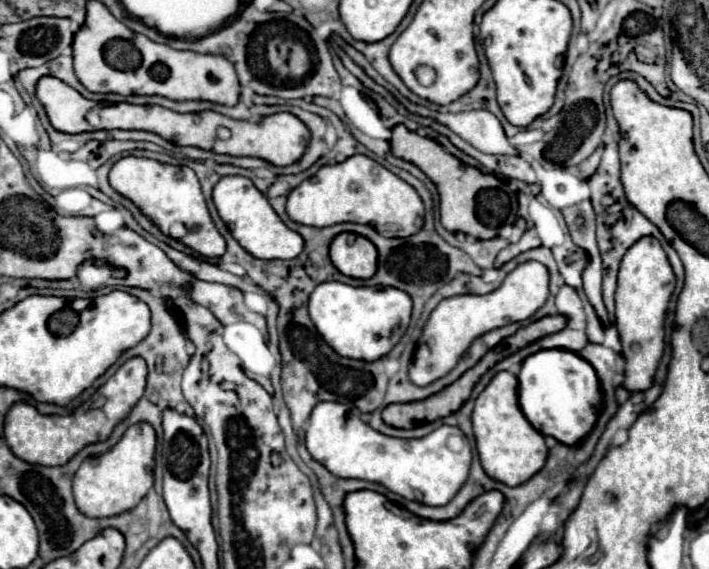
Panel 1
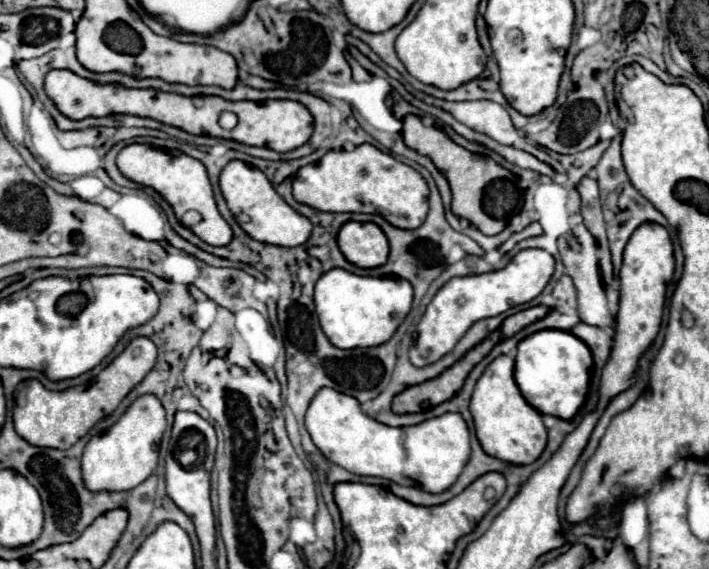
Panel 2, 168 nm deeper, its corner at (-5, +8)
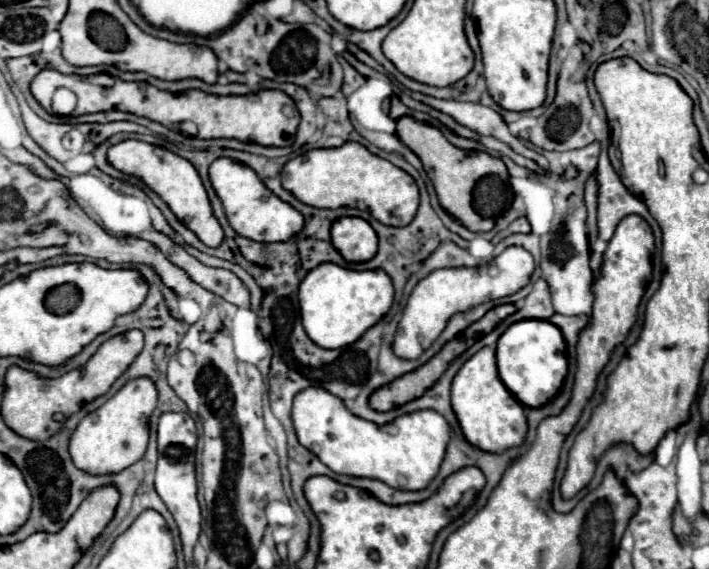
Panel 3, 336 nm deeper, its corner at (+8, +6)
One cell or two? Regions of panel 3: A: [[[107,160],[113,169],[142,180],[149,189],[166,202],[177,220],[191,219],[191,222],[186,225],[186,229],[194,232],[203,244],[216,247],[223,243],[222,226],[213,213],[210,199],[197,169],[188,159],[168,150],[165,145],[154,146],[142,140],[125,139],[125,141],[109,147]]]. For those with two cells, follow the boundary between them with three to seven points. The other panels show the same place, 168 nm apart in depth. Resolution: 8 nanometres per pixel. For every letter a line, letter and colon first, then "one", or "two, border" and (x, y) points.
A: one

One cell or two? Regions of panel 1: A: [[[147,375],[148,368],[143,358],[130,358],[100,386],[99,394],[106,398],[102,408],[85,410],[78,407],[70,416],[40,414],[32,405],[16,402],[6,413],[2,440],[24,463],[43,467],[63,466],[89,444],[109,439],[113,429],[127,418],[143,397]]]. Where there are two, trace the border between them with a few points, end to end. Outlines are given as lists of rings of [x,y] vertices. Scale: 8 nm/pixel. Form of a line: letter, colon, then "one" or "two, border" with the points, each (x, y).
A: one

